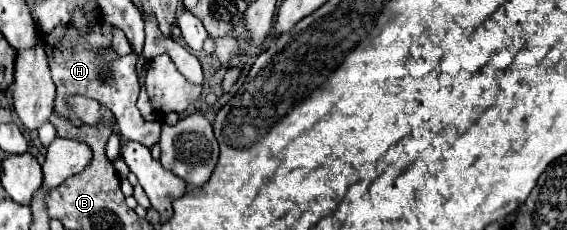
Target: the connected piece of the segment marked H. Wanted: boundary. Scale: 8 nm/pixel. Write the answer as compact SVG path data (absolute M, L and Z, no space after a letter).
M102 22L102 26L98 24L86 36L78 36L78 32L70 26L58 26L58 28L54 28L54 32L50 36L40 34L38 44L44 48L46 46L54 48L54 60L50 60L52 80L58 88L58 96L54 102L54 114L70 120L70 108L66 108L66 96L86 96L86 98L98 100L100 104L110 108L112 114L116 116L116 126L124 140L130 140L130 142L136 140L136 142L152 148L154 144L158 144L162 124L158 120L146 122L136 108L136 98L140 94L140 82L138 82L138 74L136 74L136 56L134 58L118 58L112 66L106 66L96 56L96 50L110 48L110 42L112 42L110 30L112 30L112 26Z

